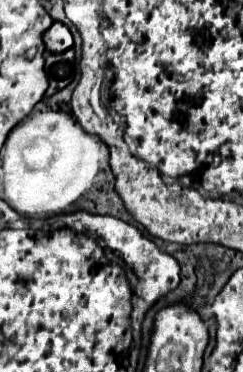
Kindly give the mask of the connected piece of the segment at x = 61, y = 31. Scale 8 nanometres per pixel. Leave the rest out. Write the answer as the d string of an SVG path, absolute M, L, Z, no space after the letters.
M53 22L53 26L43 34L43 42L49 52L65 52L73 46L73 36L65 24Z

